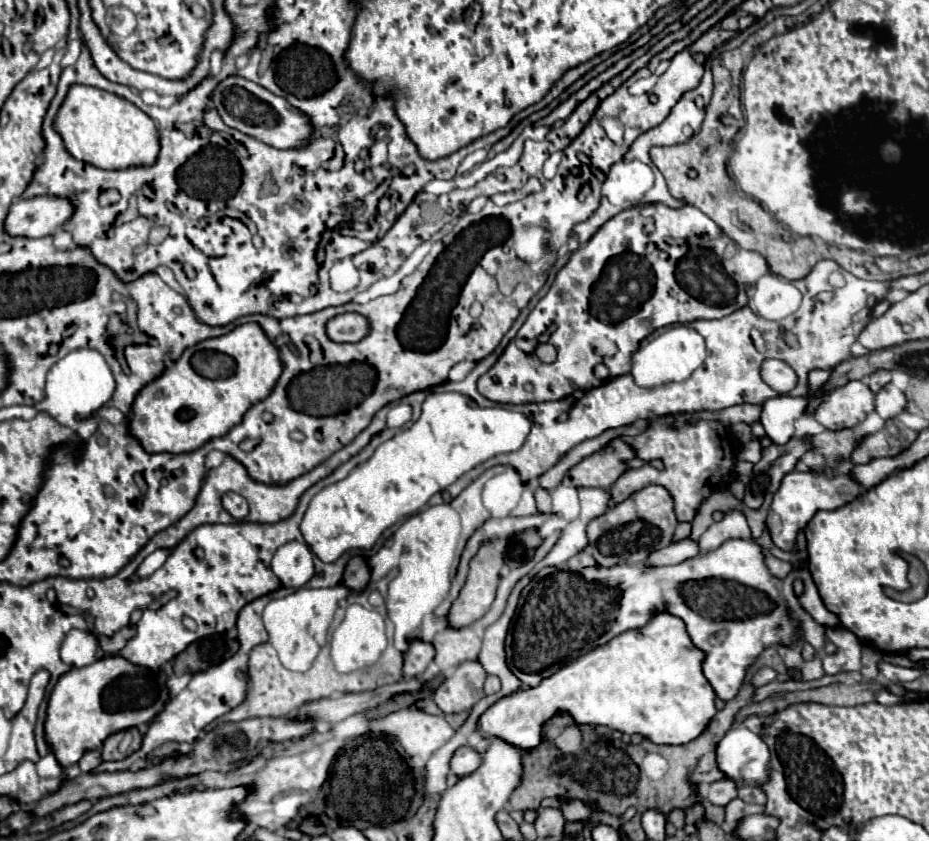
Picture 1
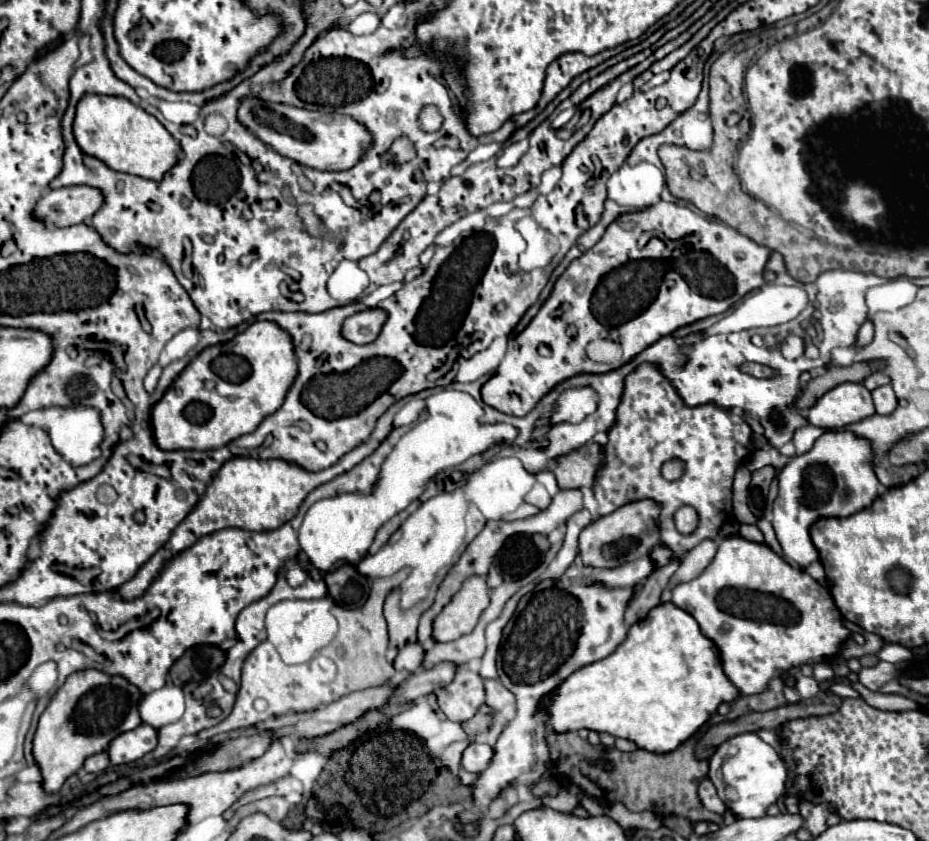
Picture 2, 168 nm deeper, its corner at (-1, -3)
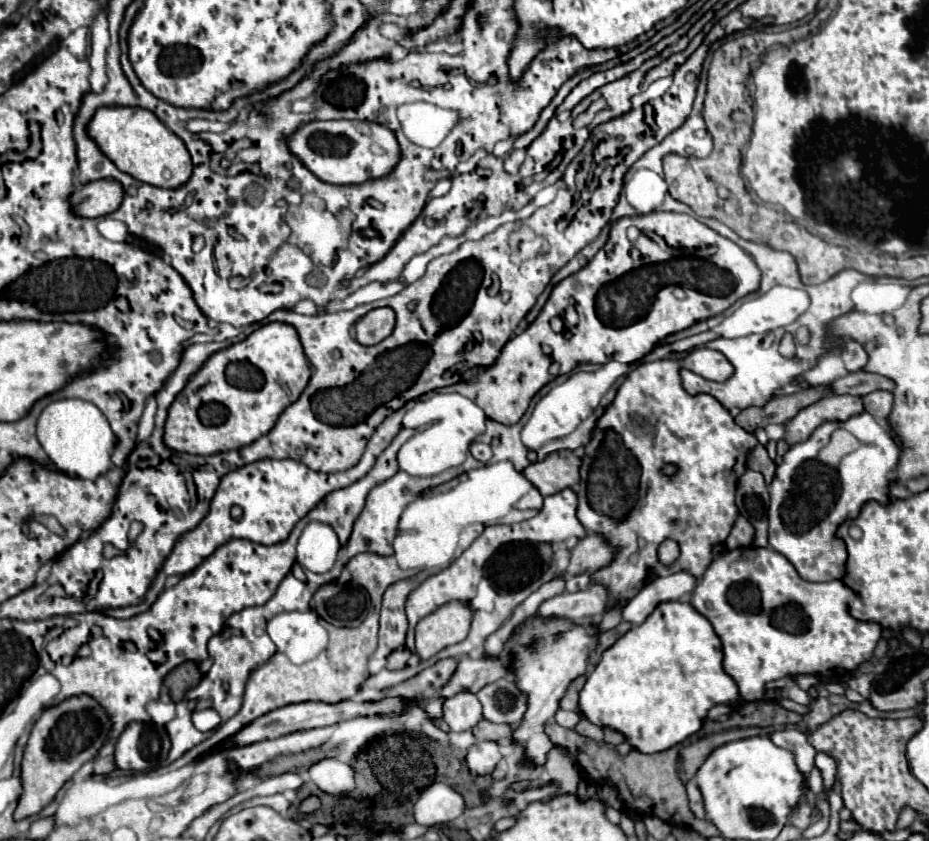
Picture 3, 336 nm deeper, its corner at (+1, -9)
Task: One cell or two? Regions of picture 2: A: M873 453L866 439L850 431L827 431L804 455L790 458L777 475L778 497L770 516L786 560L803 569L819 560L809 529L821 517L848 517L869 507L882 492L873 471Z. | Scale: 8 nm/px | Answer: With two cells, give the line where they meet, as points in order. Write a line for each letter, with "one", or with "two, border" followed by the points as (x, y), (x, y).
A: one

